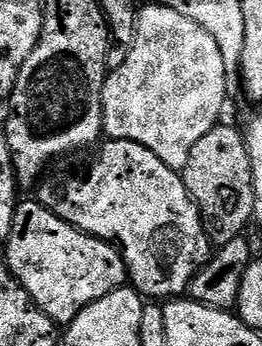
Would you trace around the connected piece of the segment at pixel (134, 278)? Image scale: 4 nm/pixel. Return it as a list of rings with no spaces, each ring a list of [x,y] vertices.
[[[110,139],[101,147],[86,183],[45,196],[46,206],[84,234],[115,244],[126,262],[129,282],[139,295],[150,301],[185,296],[194,274],[210,258],[212,244],[181,174],[136,141]]]

